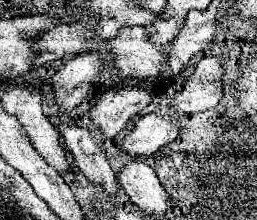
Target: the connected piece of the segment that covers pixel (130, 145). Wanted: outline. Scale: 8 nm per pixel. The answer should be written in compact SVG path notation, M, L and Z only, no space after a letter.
M147 114L141 116L135 128L123 138L121 148L131 158L151 156L165 144L173 142L177 136L179 136L179 128L171 120L157 114Z

